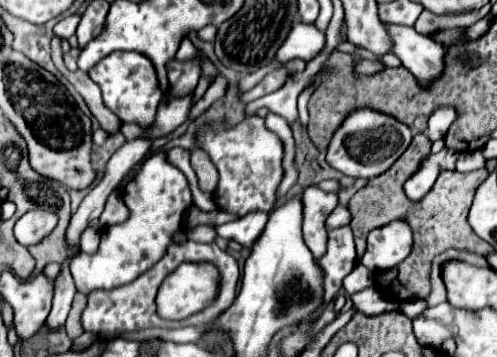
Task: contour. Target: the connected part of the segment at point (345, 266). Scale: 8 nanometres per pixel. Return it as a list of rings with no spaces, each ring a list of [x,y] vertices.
[[[350,227],[332,229],[328,233],[328,251],[318,261],[324,269],[324,305],[340,291],[342,279],[354,269],[356,265],[356,251],[354,251],[354,239]]]

